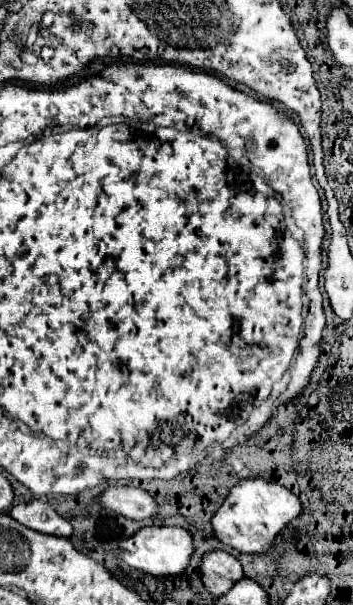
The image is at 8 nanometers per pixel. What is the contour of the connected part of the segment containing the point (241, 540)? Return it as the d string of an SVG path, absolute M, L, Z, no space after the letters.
M257 476L257 478L239 480L239 484L231 488L225 502L213 514L211 524L213 524L215 536L223 544L227 544L239 552L267 552L271 548L273 538L299 512L301 512L301 502L291 490Z

